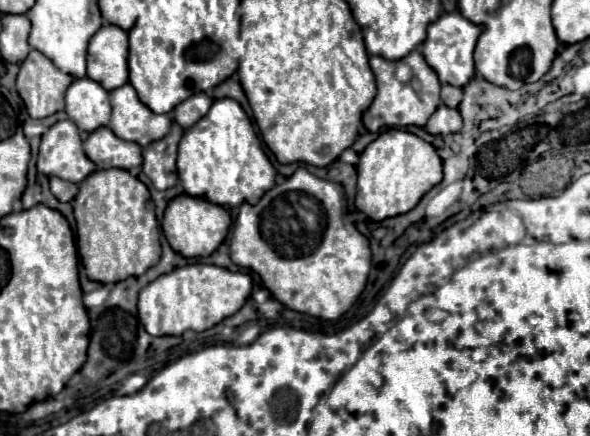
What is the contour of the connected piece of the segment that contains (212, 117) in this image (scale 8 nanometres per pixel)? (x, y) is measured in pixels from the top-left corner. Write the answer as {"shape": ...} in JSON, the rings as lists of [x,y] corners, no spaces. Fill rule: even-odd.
{"shape":[[[233,98],[215,100],[207,116],[185,130],[178,145],[176,164],[187,194],[229,208],[237,208],[241,202],[257,204],[259,198],[275,186],[277,176],[273,164],[263,152],[249,116]]]}

